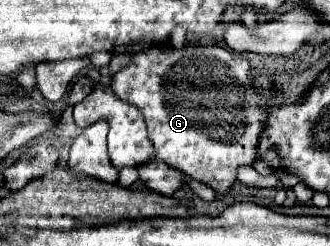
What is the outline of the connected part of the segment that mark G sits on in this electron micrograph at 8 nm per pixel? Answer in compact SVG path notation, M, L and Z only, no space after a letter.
M185 46L183 50L177 50L177 48L149 48L149 50L143 50L143 52L137 52L131 62L117 72L117 76L113 78L111 82L111 88L115 90L115 94L121 98L121 100L127 100L131 104L135 104L137 108L143 110L145 118L147 118L147 130L149 130L149 138L155 146L155 156L167 164L171 164L173 168L185 172L187 176L191 176L193 180L197 182L203 182L207 186L211 186L215 192L219 194L225 194L227 190L231 190L239 180L237 180L237 168L241 166L251 166L255 156L257 156L257 138L261 136L261 130L265 126L265 114L263 110L267 108L265 100L259 96L259 92L253 88L253 74L251 74L251 64L249 60L245 60L241 54L237 52L231 52L231 50L225 50L225 48L219 48L219 46Z

